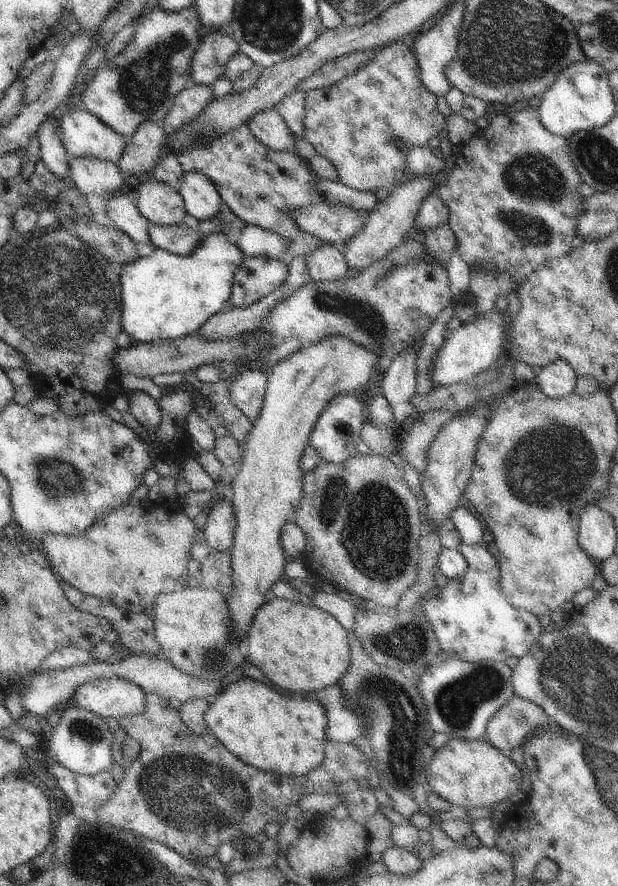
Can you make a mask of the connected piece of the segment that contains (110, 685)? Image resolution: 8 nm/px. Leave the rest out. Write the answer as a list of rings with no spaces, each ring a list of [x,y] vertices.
[[[100,677],[93,682],[85,682],[82,686],[78,686],[74,692],[74,700],[76,706],[104,716],[104,718],[121,719],[139,715],[144,712],[147,694],[142,692],[142,688],[138,688],[136,684],[122,680],[121,678]]]

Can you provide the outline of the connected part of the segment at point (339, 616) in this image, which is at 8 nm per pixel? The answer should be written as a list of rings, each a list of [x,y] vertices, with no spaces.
[[[312,589],[310,592],[312,598],[312,606],[321,608],[331,614],[346,628],[347,631],[354,628],[354,622],[356,622],[356,610],[357,605],[351,601],[347,601],[343,595],[336,593],[328,594],[328,592],[322,592]]]

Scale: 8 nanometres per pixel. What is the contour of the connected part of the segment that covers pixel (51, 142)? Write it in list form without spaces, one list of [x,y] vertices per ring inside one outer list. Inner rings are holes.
[[[52,113],[48,114],[48,118],[40,124],[40,128],[36,132],[40,141],[41,159],[54,176],[58,176],[62,180],[68,180],[70,156],[67,154],[64,144],[62,144],[59,128],[56,128],[54,124],[56,124],[54,116]]]

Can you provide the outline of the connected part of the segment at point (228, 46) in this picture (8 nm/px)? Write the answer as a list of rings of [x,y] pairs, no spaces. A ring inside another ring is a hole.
[[[216,31],[203,37],[196,54],[192,56],[191,84],[214,84],[224,77],[228,62],[240,52],[238,42],[230,32]]]

